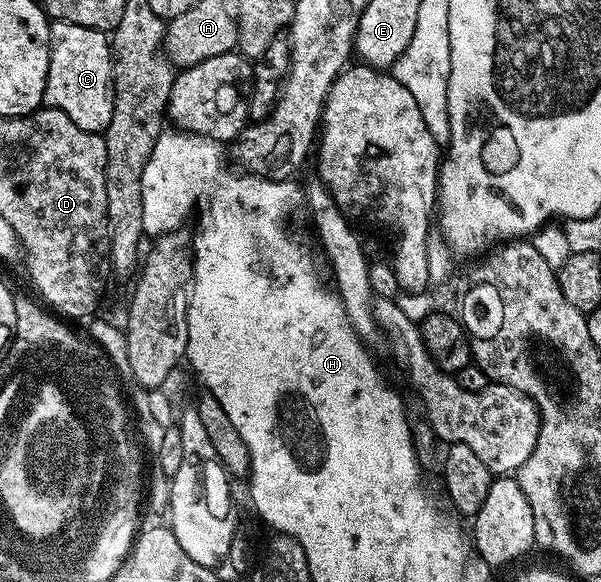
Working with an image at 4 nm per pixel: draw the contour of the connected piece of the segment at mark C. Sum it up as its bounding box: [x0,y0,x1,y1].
[43,21,114,133]

